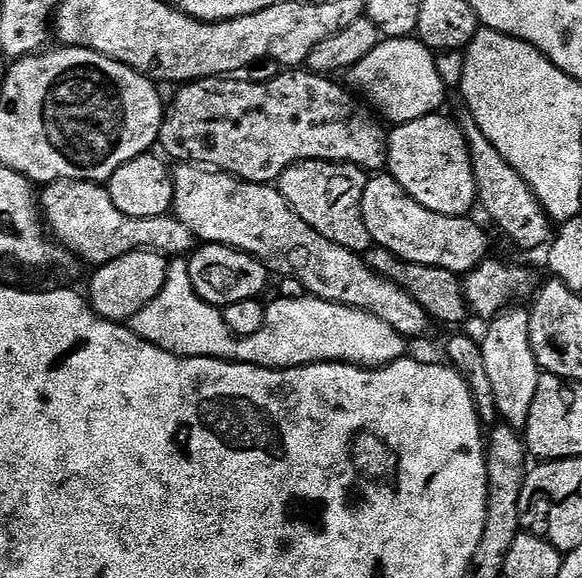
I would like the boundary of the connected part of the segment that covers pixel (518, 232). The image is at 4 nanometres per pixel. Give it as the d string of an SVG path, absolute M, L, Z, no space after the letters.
M463 112L463 115L458 115L457 121L469 148L478 205L483 205L484 212L495 221L496 228L513 245L520 246L523 250L542 251L553 237L551 217L547 215L529 184L525 184L525 180L510 166L505 156L501 156L501 152L493 148L489 136L481 132L475 117L470 112Z

